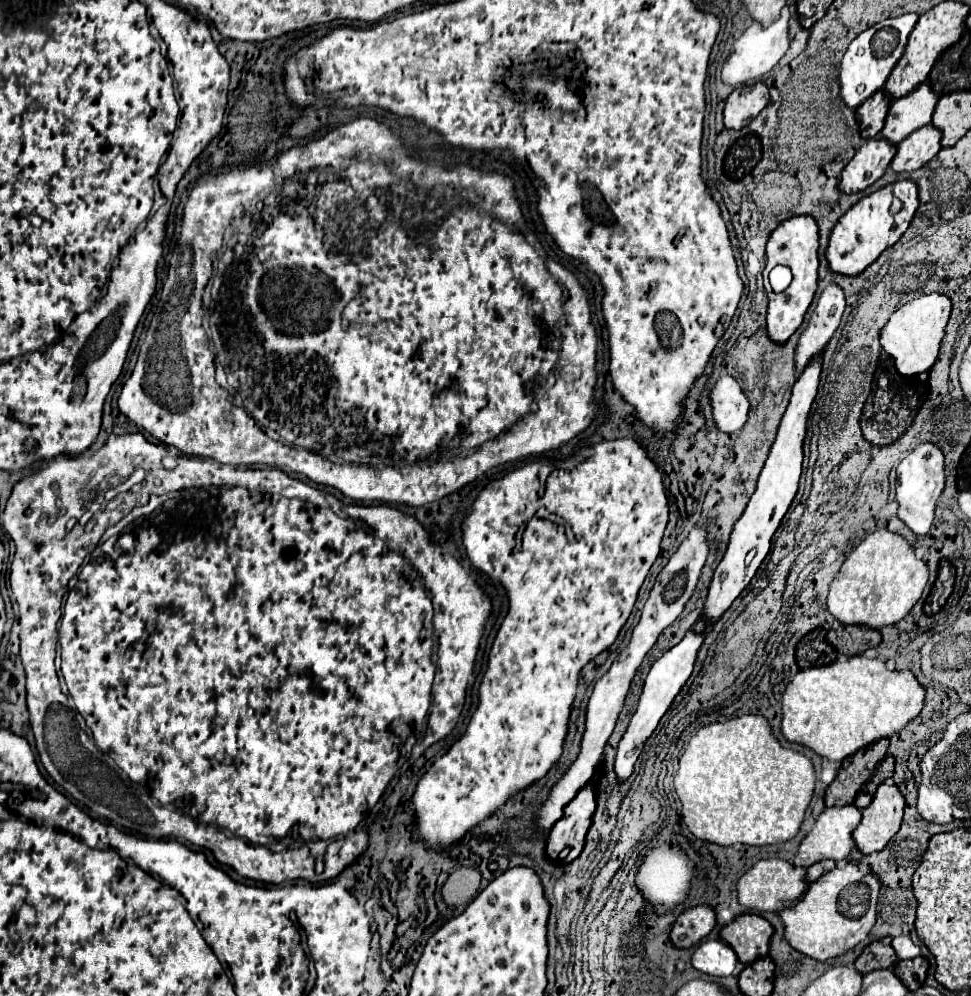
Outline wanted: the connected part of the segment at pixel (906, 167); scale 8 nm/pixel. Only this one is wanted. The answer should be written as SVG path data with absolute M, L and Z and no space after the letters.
M924 126L912 136L908 136L902 144L896 148L896 156L890 162L890 168L900 174L900 172L912 172L916 168L922 168L928 160L932 160L938 150L940 150L940 130L934 126Z

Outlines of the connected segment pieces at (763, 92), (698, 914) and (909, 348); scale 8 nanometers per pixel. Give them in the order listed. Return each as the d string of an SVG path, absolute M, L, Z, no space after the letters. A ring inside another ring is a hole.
M762 82L736 88L724 106L724 126L728 130L742 130L768 104L768 88Z
M694 906L684 910L672 924L670 942L676 948L692 948L716 926L716 914L708 906Z
M926 294L900 306L890 316L890 320L884 324L880 332L880 346L882 346L882 352L894 358L894 366L896 366L896 372L900 372L900 376L916 376L932 368L932 364L938 358L938 350L944 336L946 322L950 318L950 310L952 310L952 302L948 296Z

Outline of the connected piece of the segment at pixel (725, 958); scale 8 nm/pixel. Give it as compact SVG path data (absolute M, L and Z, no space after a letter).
M722 940L702 942L692 954L692 966L708 976L730 976L736 962L734 950Z

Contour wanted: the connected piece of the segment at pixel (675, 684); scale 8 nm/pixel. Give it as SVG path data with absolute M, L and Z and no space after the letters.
M688 632L674 648L670 648L660 660L656 660L656 664L652 664L646 680L644 680L644 690L640 694L640 700L638 700L638 708L636 712L632 714L632 720L628 724L628 730L624 732L622 740L618 742L618 752L616 752L616 758L614 758L614 772L616 772L616 782L622 784L630 778L632 770L634 770L634 762L638 760L638 754L644 746L644 742L648 740L648 736L654 732L654 728L658 726L660 718L666 714L666 710L670 708L674 696L680 692L680 688L686 684L686 680L690 678L692 674L692 668L694 668L694 662L696 662L696 654L698 654L698 648L702 646L706 634L694 634L694 632Z

